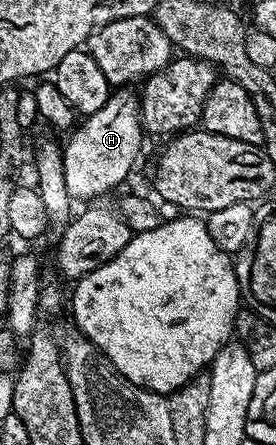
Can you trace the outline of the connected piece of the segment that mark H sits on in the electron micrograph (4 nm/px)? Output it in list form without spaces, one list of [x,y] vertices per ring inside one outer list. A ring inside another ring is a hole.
[[[129,89],[114,90],[103,109],[84,116],[82,123],[63,143],[64,181],[72,200],[91,201],[121,184],[137,161],[143,136],[138,96],[134,92],[132,95]]]

